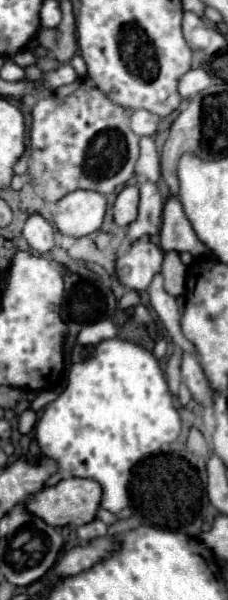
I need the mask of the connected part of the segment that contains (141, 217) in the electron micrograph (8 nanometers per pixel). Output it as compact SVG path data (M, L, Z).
M144 181L138 189L140 189L140 207L138 207L138 219L128 225L130 241L136 241L144 235L156 235L162 225L164 199L158 187L150 181Z

